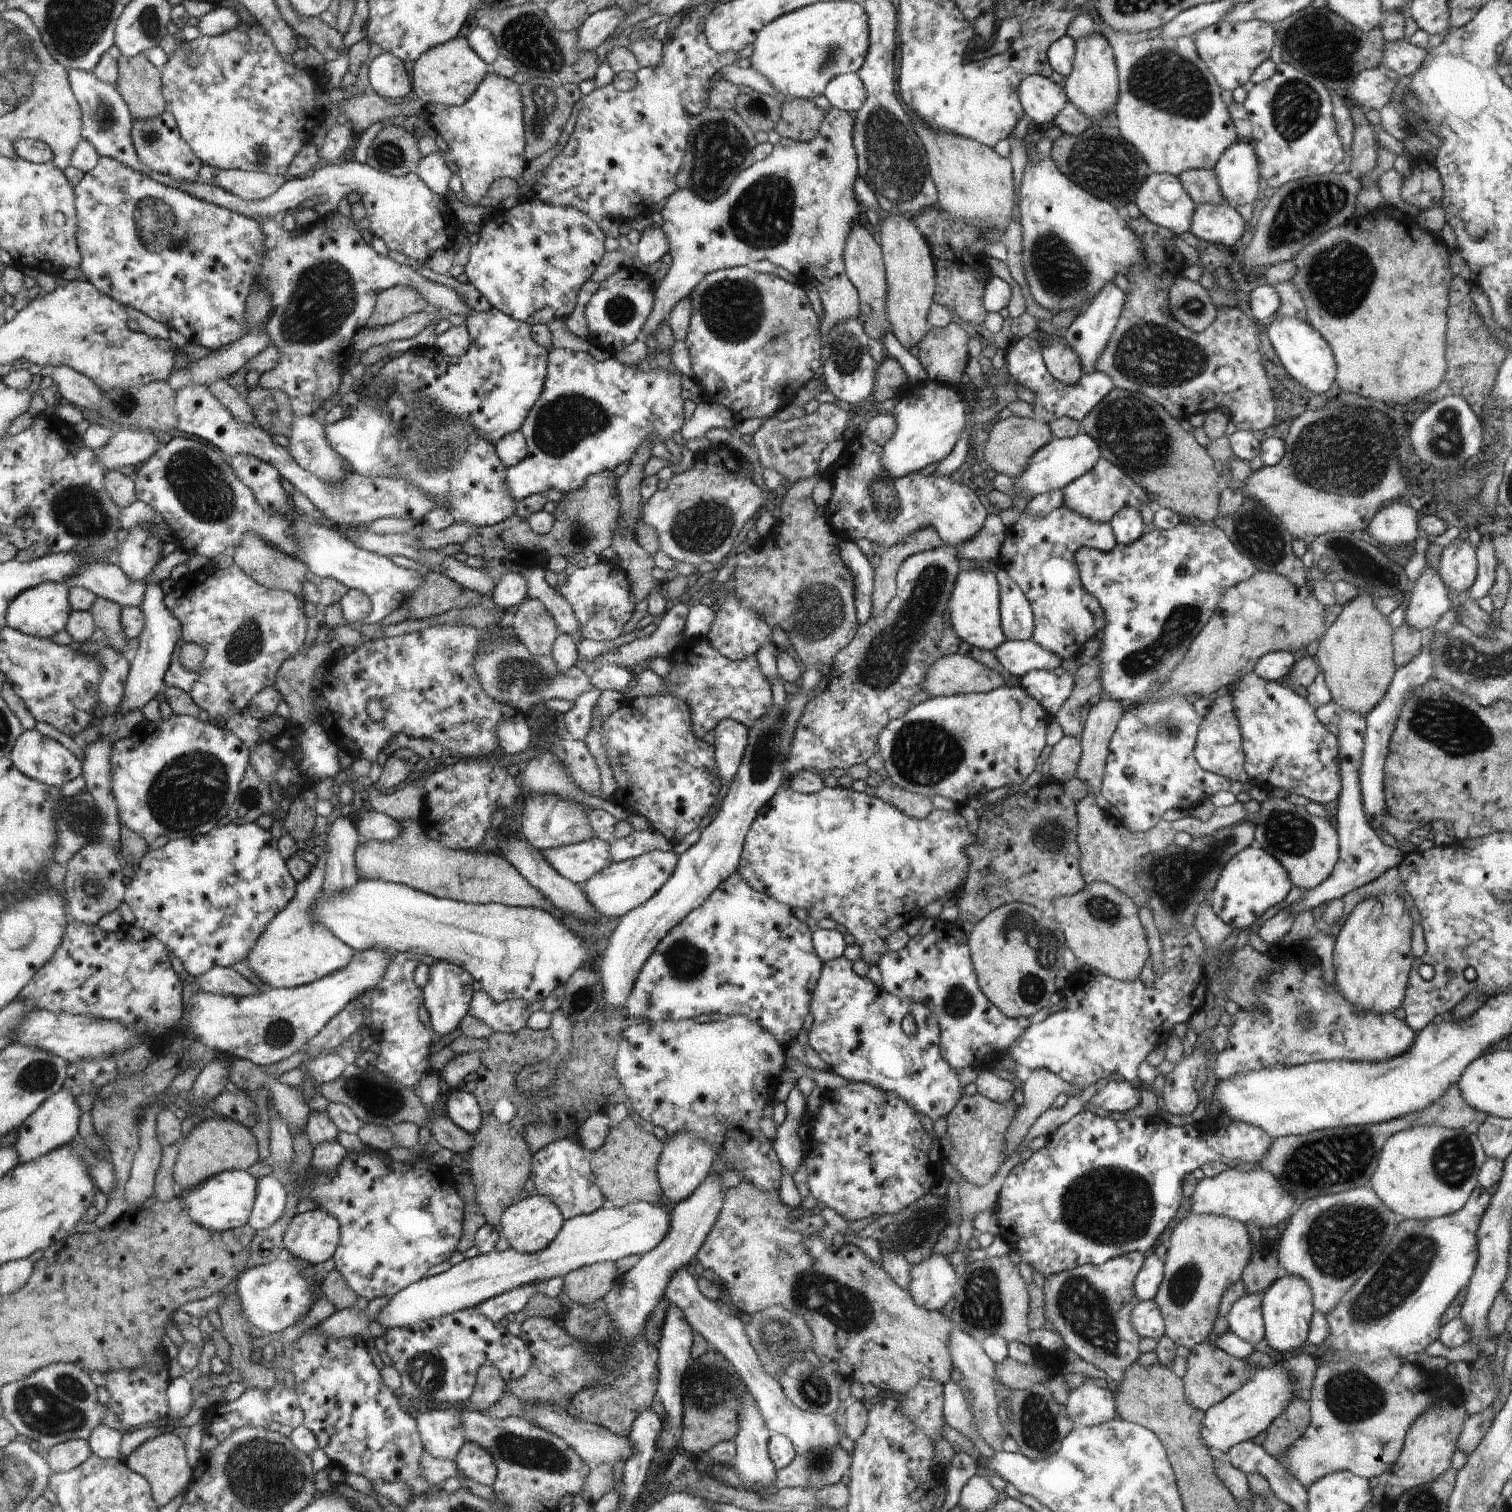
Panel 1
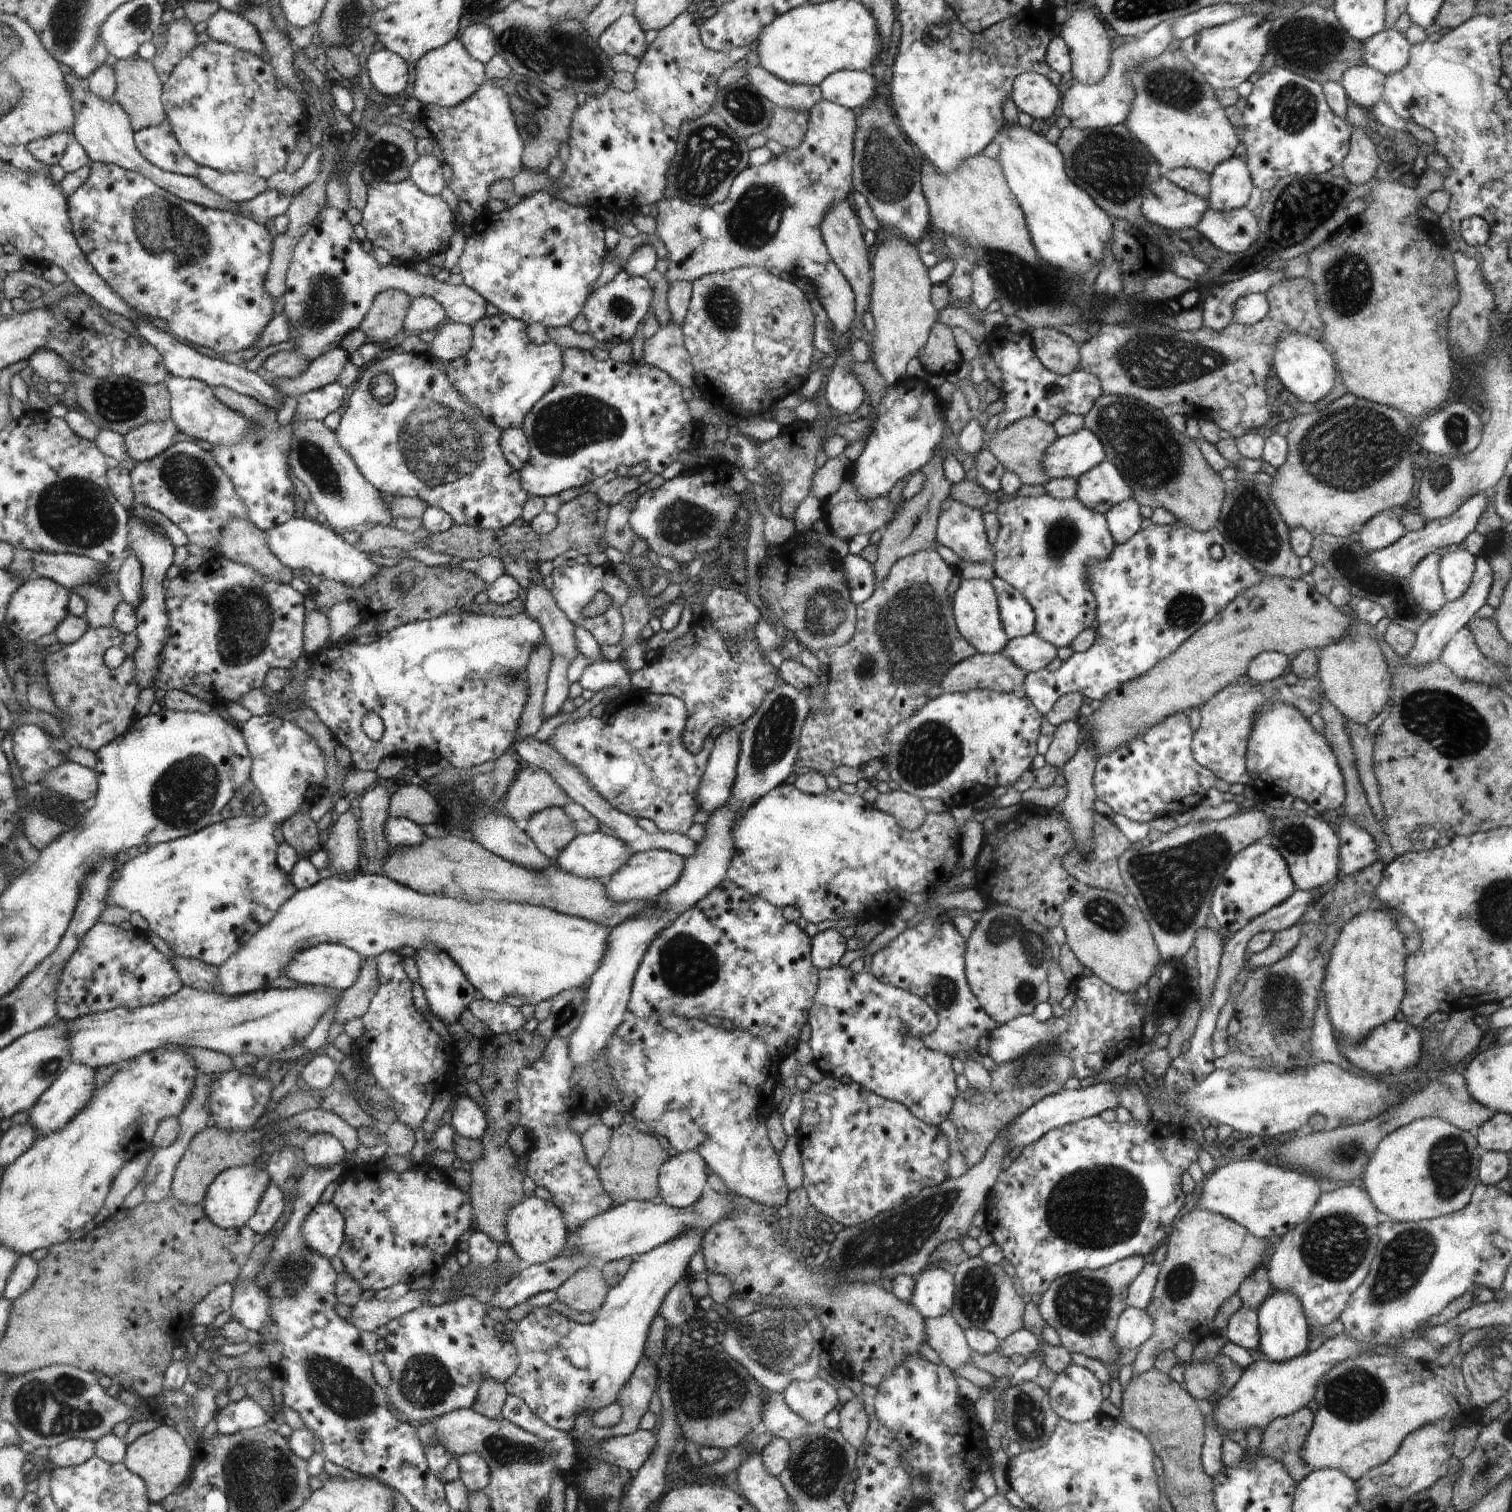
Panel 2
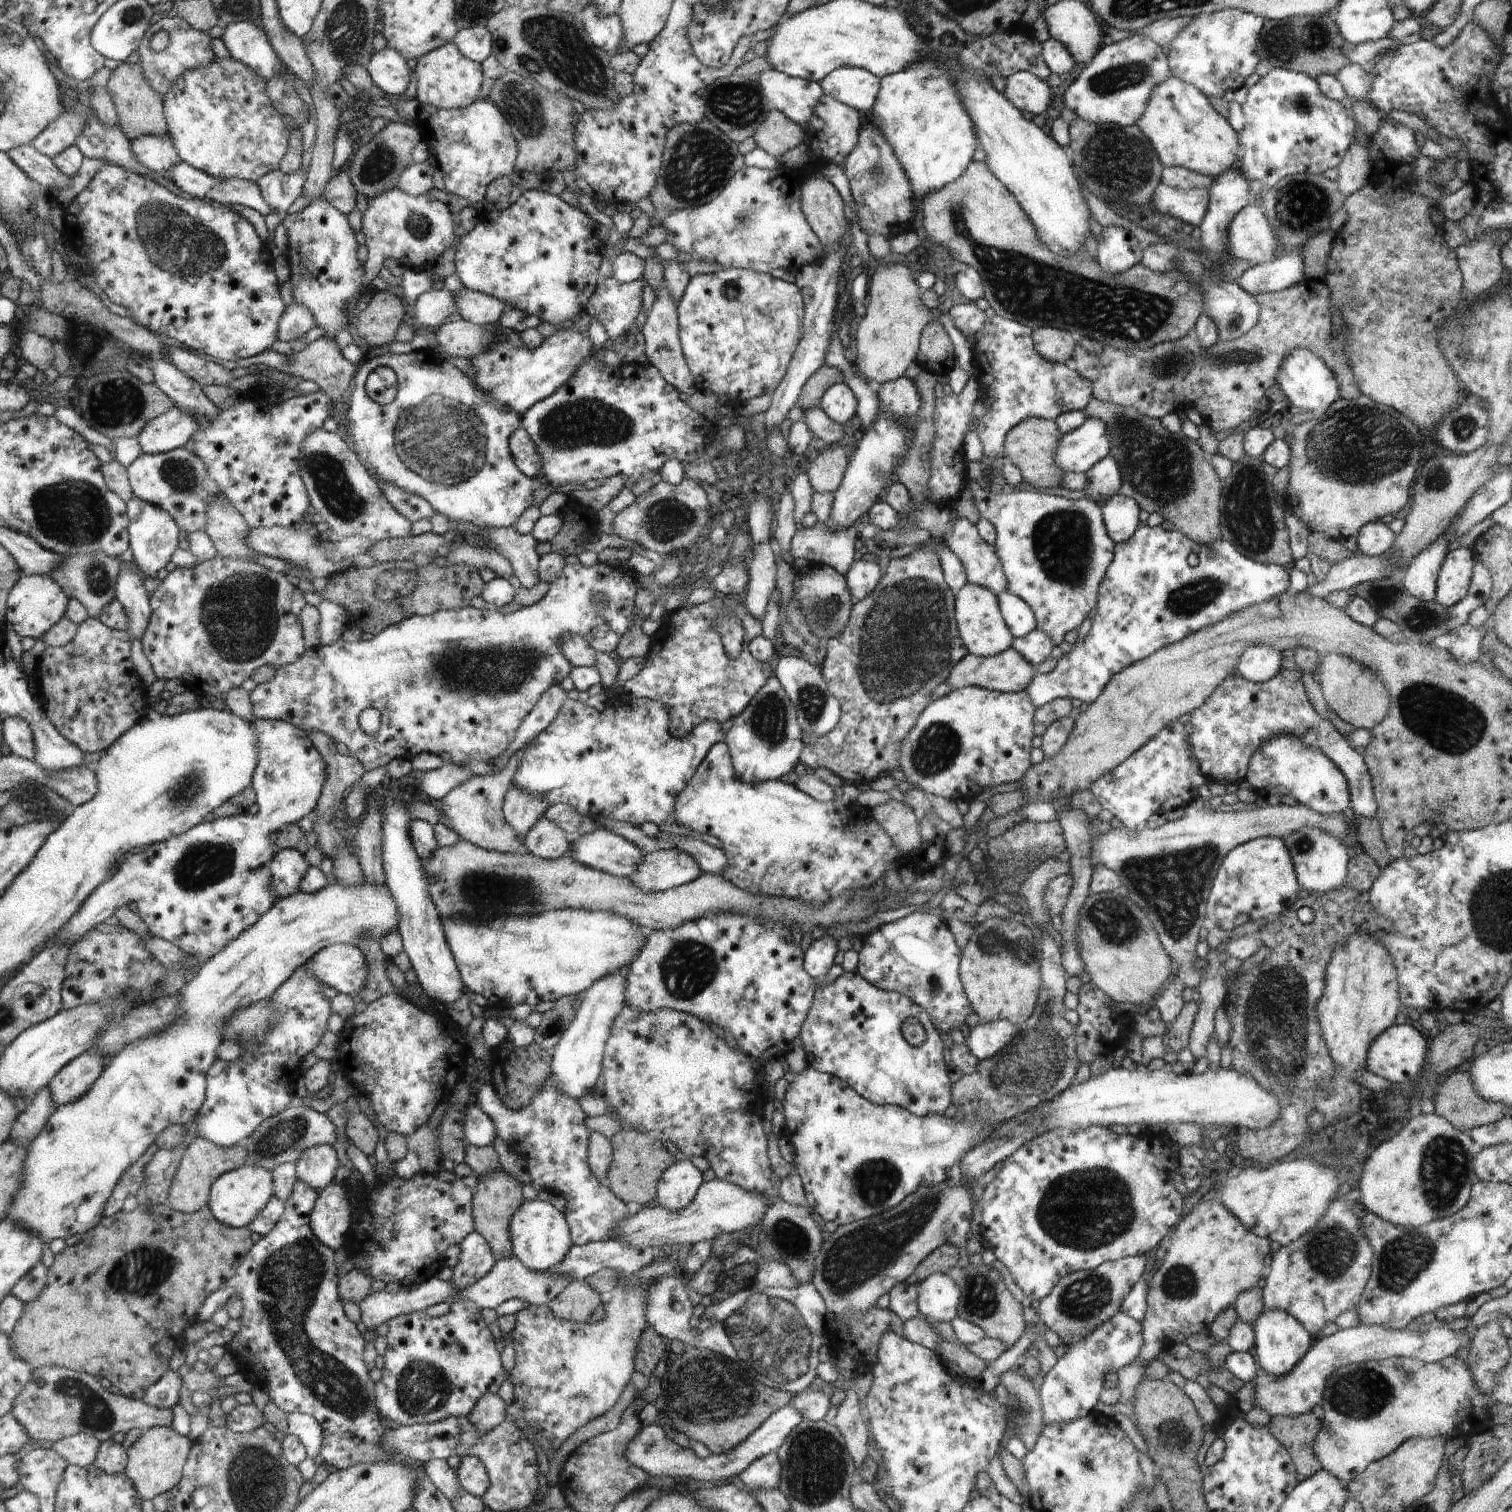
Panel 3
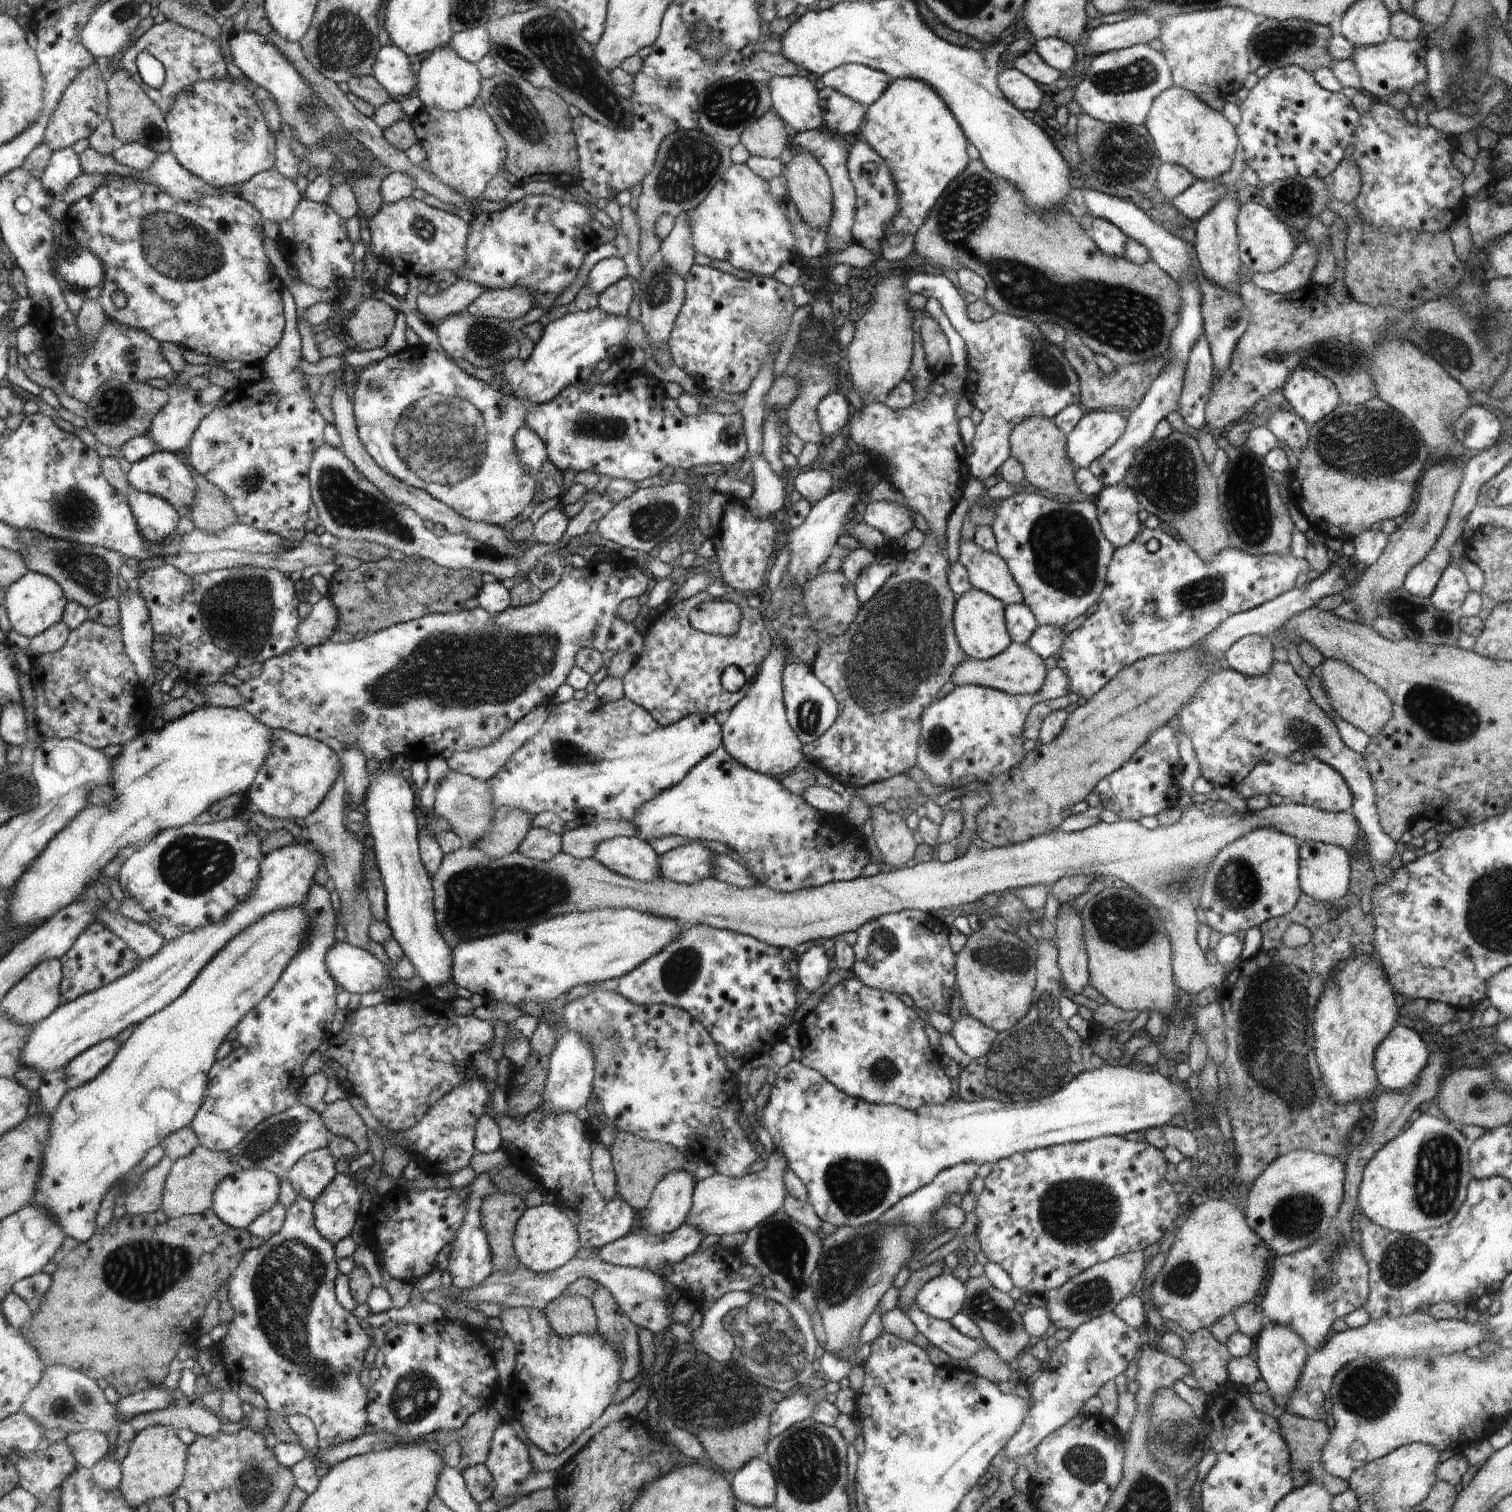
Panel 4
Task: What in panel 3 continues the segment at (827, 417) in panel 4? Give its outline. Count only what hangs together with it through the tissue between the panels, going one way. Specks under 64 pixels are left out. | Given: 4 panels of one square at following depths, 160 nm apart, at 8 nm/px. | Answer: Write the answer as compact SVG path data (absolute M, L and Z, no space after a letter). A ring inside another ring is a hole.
M845 382L833 384L824 391L819 406L833 421L844 425L856 412L855 393Z

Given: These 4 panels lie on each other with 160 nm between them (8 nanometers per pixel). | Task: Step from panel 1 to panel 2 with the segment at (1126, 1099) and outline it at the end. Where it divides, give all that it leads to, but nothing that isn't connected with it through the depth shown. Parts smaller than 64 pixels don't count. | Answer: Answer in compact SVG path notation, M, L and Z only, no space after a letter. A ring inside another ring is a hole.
M1110 1082L1091 1084L1080 1089L1060 1090L1058 1093L1044 1097L1034 1106L1027 1108L1022 1115L1018 1115L1004 1128L1009 1132L1009 1147L1011 1150L1016 1146L1024 1148L1027 1144L1044 1136L1048 1131L1099 1115L1108 1108L1116 1110L1121 1105L1122 1101L1118 1101L1118 1094L1116 1094L1116 1090Z

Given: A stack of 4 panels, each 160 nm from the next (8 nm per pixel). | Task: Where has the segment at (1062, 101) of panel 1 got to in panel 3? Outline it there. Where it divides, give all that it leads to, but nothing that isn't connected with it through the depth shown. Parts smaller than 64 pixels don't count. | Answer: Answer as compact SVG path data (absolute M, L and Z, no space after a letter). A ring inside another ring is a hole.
M1020 70L1006 78L1004 96L1022 112L1042 114L1048 108L1052 95L1046 82L1044 80L1038 82L1034 73Z

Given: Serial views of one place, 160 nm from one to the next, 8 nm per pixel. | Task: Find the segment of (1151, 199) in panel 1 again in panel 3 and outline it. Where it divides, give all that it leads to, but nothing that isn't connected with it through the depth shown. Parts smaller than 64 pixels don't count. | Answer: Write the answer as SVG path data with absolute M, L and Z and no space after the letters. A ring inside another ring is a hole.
M1160 182L1152 202L1158 213L1198 227L1207 211L1208 196L1206 189L1179 189Z

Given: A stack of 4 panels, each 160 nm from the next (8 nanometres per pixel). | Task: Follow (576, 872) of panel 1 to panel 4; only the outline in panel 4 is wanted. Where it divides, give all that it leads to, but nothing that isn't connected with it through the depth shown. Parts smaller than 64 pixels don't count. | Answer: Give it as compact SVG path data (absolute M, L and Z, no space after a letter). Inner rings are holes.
M614 837L597 844L593 857L612 872L626 875L637 881L660 878L660 856L648 840L640 837Z

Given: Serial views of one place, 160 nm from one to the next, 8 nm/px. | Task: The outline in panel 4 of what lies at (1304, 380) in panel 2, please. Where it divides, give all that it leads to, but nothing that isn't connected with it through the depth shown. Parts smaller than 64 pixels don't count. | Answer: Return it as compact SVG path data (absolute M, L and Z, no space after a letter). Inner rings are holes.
M1295 368L1288 375L1283 386L1280 387L1286 400L1293 408L1293 411L1299 417L1302 417L1308 426L1310 426L1310 424L1314 424L1314 422L1318 422L1320 419L1323 419L1327 414L1334 411L1341 403L1339 392L1334 384L1332 384L1332 382L1328 382L1328 378L1324 378L1321 374L1312 372L1311 368Z

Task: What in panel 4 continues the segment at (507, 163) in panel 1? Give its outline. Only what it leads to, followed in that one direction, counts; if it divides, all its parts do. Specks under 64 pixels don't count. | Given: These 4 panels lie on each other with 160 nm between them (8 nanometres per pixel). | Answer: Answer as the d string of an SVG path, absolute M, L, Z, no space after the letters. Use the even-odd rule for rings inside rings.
M473 106L458 112L423 107L411 119L434 176L468 200L483 197L488 182L504 170L507 157L504 137L488 112Z

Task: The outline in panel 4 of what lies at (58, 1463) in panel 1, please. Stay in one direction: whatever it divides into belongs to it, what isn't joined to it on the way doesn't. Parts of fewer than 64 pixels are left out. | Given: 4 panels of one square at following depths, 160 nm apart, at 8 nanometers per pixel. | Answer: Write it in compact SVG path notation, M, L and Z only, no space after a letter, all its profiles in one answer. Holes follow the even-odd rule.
M92 1429L72 1432L68 1434L66 1442L75 1450L78 1464L91 1469L114 1450L107 1434Z

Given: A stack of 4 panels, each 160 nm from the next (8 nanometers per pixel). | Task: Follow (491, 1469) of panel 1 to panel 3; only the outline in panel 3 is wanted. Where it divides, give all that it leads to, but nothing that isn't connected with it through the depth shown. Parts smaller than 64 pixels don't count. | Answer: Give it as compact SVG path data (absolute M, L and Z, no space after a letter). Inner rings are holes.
M474 1455L461 1457L457 1470L459 1486L466 1492L482 1498L490 1488L490 1476L486 1465Z

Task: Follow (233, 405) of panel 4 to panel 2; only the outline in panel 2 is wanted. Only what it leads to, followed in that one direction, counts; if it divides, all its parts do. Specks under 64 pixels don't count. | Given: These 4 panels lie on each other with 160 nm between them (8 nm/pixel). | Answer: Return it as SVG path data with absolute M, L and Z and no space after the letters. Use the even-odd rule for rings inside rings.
M338 381L318 389L308 391L296 397L297 412L295 418L300 420L316 419L323 421L331 412L342 410L346 388ZM257 423L252 424L253 432L249 433L244 441L228 446L211 446L211 450L218 464L220 464L228 473L228 476L231 477L239 500L243 501L247 508L249 520L259 529L263 529L267 532L274 527L279 527L282 523L286 523L287 520L292 519L294 510L296 510L296 504L294 504L294 486L292 486L292 480L288 480L288 474L286 474L286 454L284 454L284 448L286 448L288 442L290 442L290 427L282 428L282 426L279 426L278 432L276 432L274 429L260 427Z

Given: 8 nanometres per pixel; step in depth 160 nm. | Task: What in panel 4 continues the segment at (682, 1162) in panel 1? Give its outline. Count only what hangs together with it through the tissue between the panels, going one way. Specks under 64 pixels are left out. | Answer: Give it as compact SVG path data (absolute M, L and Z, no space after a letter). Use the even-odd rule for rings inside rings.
M686 1169L664 1176L643 1213L650 1234L671 1234L683 1226L694 1204L697 1182Z

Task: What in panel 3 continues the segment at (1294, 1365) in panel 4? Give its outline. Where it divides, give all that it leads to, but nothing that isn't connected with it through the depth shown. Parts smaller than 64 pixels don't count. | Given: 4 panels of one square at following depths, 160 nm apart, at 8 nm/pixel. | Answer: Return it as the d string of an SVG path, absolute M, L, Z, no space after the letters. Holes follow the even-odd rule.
M1266 1309L1252 1325L1255 1332L1258 1366L1275 1377L1290 1372L1310 1350L1315 1341L1315 1338L1302 1326L1302 1323L1284 1309Z

